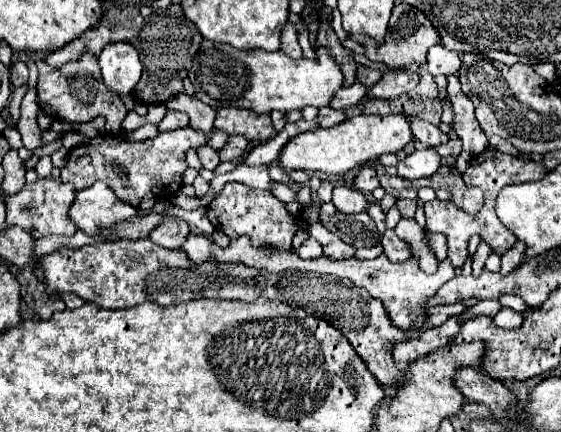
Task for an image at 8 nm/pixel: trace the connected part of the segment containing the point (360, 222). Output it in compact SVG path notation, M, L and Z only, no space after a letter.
M339 212L335 218L325 222L325 228L337 234L343 242L351 244L353 248L375 246L379 242L379 230L367 212L361 212L361 214Z

